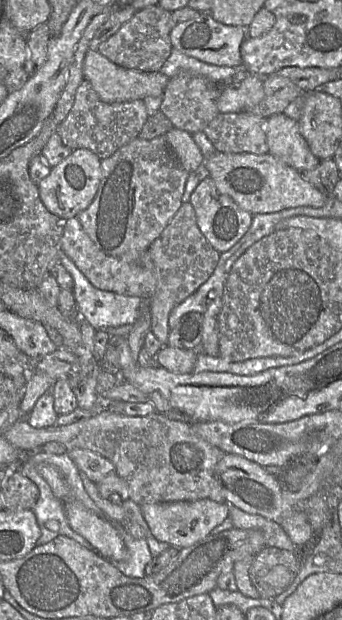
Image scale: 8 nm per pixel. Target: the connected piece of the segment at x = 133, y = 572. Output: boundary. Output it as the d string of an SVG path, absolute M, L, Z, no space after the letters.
M126 530L117 532L127 548L128 555L126 560L110 561L111 564L128 577L143 578L146 576L145 568L152 560L146 539L135 539Z

